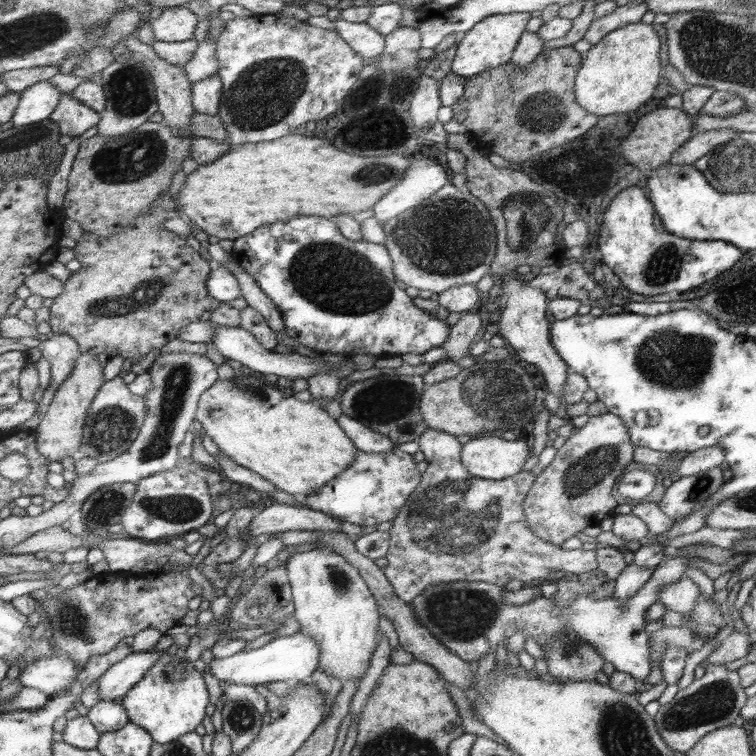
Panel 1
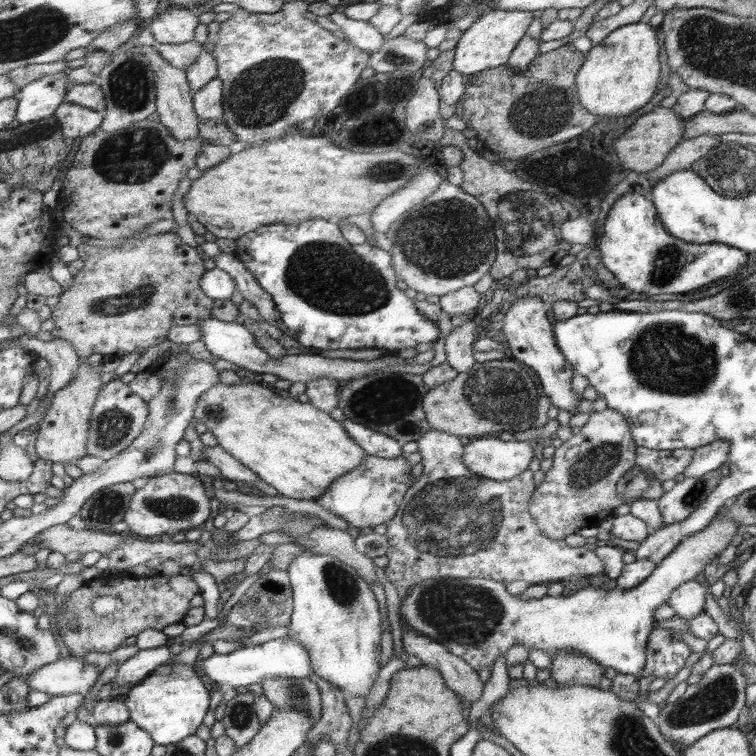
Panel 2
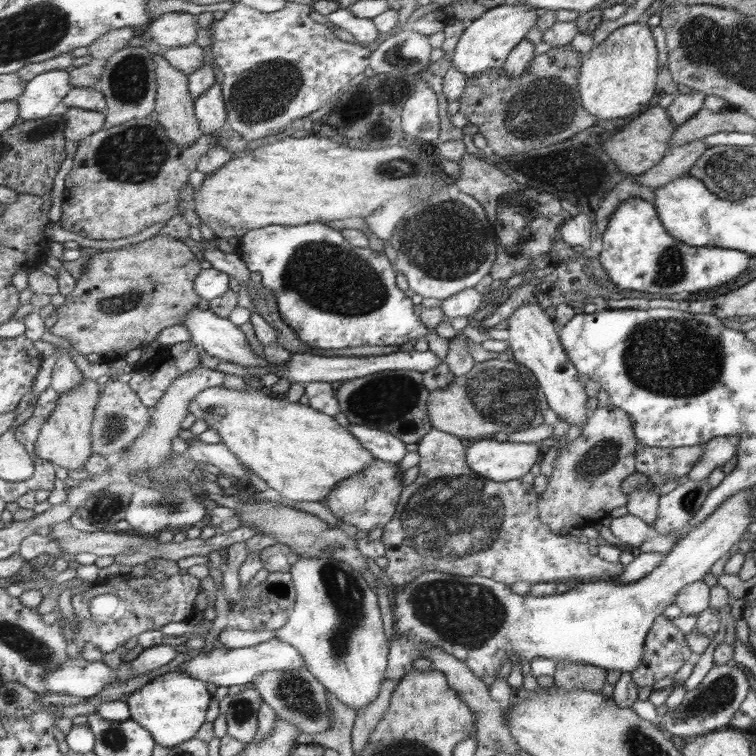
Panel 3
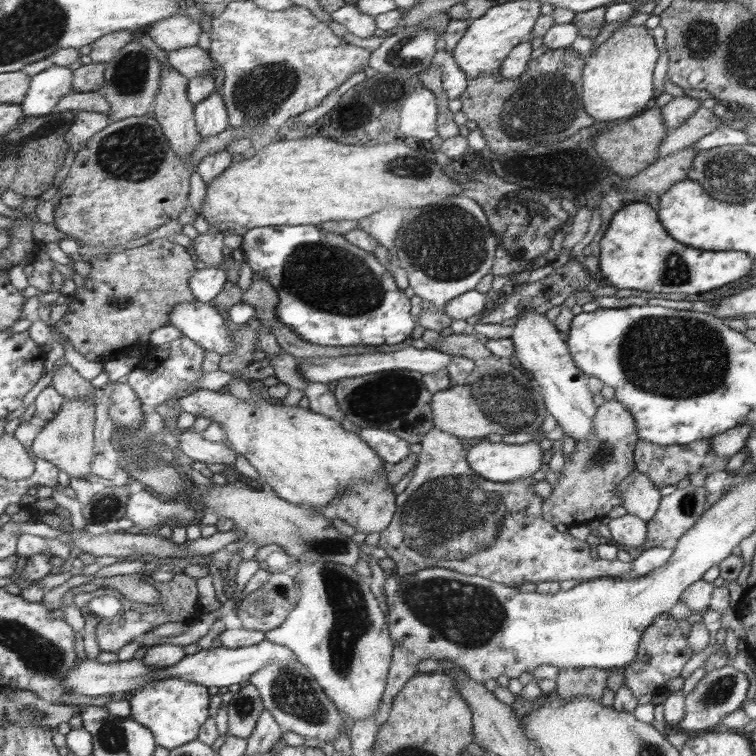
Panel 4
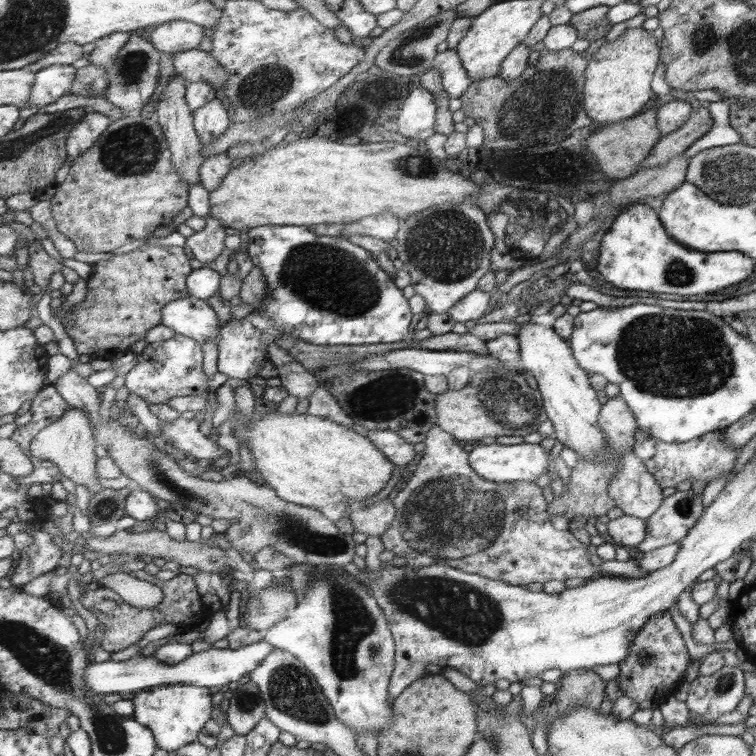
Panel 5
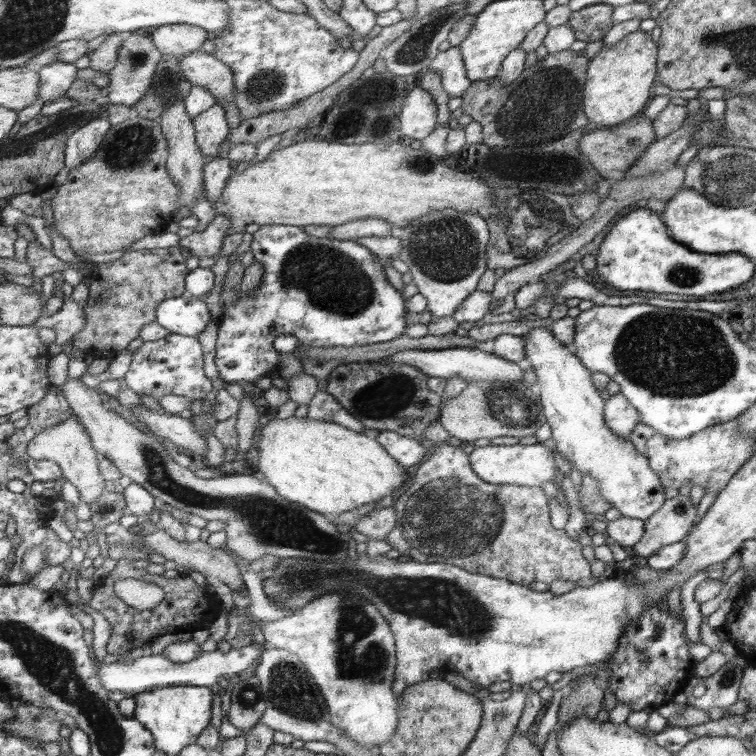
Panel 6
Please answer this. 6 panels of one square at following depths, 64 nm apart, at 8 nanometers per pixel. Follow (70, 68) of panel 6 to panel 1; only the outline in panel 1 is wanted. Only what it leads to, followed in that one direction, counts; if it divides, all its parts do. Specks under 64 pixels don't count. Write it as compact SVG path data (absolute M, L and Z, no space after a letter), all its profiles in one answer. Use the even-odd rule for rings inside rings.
M47 81L38 82L20 93L19 106L11 122L14 127L28 127L30 124L45 120L60 103L62 93Z

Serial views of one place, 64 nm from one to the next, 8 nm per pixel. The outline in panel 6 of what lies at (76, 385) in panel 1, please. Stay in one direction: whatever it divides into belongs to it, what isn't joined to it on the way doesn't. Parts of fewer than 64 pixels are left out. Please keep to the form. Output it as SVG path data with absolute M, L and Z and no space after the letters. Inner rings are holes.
M72 414L62 423L42 430L38 433L27 446L28 456L37 461L52 461L60 466L63 476L70 481L80 493L80 499L84 500L89 506L96 501L104 490L104 478L98 474L98 454L90 435L86 433L84 425L80 419Z

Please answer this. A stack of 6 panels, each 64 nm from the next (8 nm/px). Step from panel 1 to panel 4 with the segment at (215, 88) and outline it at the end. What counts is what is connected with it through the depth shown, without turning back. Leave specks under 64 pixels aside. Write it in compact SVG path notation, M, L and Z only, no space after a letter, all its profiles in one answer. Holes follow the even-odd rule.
M212 92L206 99L195 104L195 119L202 137L224 133L228 129L229 115L221 94Z

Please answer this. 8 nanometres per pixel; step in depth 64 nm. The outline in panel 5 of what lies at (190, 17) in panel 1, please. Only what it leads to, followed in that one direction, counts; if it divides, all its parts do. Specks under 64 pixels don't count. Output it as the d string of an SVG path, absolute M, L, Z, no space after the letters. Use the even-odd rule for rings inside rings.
M177 20L163 25L156 25L150 32L152 45L160 53L174 55L184 50L196 50L204 38L204 29L196 23Z

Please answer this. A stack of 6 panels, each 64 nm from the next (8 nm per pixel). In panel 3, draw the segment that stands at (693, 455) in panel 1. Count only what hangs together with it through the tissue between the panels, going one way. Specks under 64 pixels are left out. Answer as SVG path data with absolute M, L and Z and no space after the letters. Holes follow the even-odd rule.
M718 436L702 445L704 454L688 473L689 480L702 481L718 466L722 467L738 452L738 436Z

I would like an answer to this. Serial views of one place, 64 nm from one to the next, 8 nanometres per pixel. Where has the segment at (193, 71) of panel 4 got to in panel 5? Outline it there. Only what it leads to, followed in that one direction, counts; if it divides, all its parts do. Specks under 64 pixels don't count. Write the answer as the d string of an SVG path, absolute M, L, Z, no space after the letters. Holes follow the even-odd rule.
M184 50L173 55L173 66L176 73L183 76L188 84L208 82L216 89L224 89L227 84L226 70L204 50Z

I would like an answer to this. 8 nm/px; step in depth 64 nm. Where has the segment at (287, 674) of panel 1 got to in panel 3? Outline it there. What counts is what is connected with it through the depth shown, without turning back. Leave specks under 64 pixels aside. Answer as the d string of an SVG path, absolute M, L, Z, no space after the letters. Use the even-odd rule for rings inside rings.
M278 638L248 648L214 648L210 652L194 656L190 661L178 667L178 672L185 672L197 680L219 686L251 686L258 676L271 671L298 671L305 666L298 649Z

